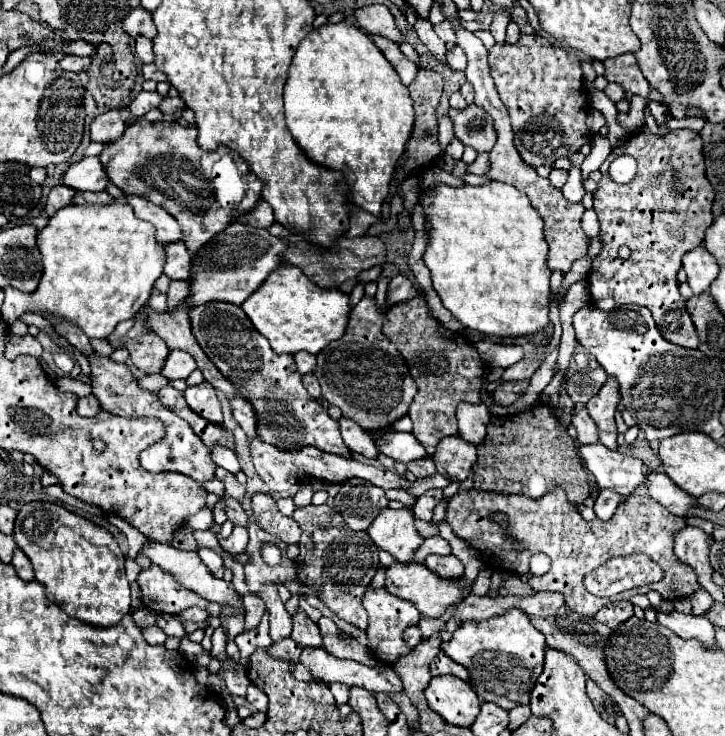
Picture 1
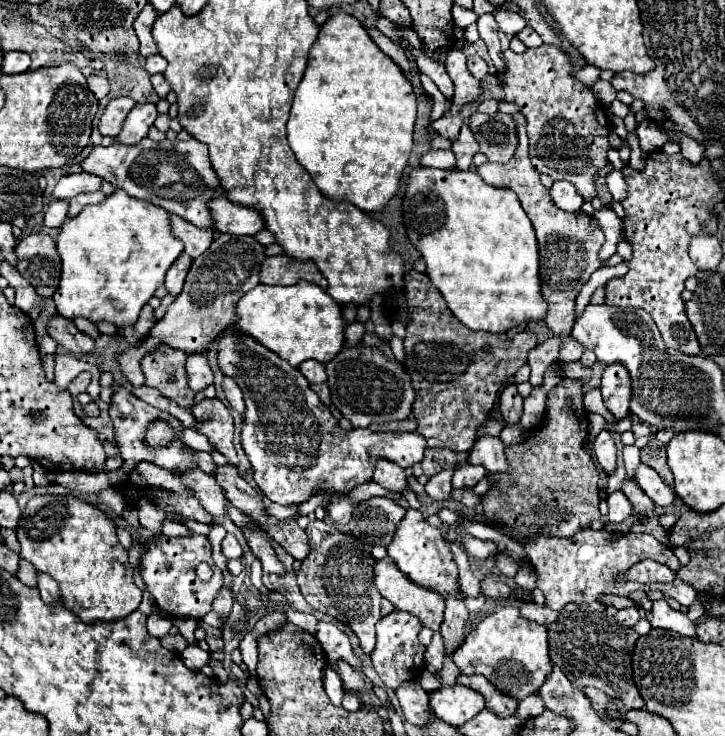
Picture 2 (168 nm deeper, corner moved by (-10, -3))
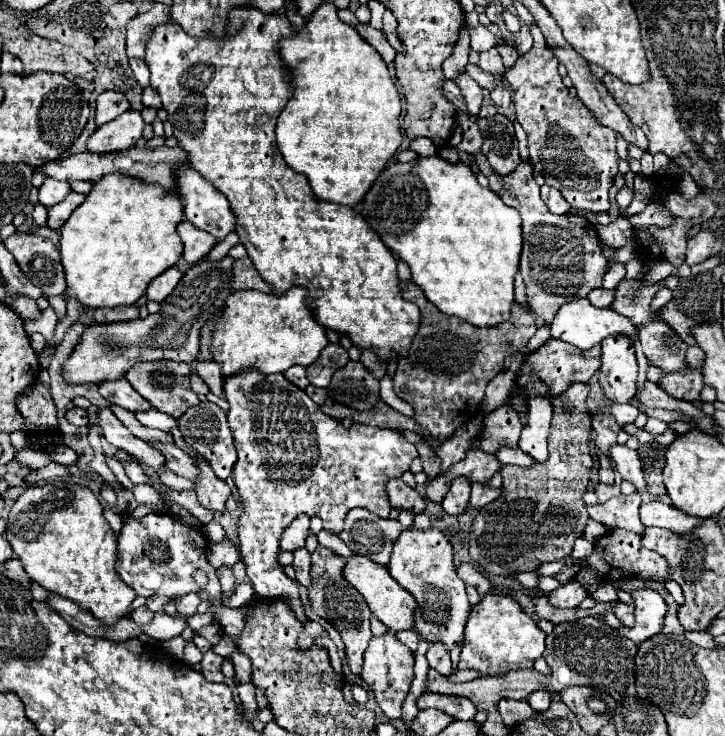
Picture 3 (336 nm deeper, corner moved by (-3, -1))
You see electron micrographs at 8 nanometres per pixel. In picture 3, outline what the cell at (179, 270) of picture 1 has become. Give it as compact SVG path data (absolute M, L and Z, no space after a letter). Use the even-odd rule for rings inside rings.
M172 266L172 268L168 268L168 272L156 276L156 278L150 282L148 290L146 290L148 300L162 302L162 300L174 290L174 286L178 284L180 278L182 278L182 272L178 270L178 266Z

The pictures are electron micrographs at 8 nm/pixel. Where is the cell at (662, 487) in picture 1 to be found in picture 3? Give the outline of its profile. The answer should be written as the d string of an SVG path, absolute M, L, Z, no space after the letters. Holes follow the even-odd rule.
M614 444L610 448L610 458L618 470L618 474L632 482L636 492L646 492L646 480L644 480L644 474L642 474L642 462L636 454L636 450L630 450L628 446L620 446L620 444Z

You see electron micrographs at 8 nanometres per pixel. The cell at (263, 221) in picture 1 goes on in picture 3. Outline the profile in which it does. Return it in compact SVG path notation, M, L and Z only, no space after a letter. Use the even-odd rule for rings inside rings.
M192 166L178 168L178 188L184 200L184 216L200 230L224 240L236 230L236 214L228 208L228 200Z

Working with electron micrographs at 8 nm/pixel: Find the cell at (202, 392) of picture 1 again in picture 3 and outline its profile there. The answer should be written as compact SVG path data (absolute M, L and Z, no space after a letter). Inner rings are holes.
M200 402L194 408L188 408L188 412L184 412L184 416L180 416L178 428L180 428L182 436L186 438L186 442L198 454L202 454L208 460L208 464L212 466L214 474L220 480L226 480L232 474L232 468L236 464L236 450L234 450L234 444L232 444L232 432L228 428L226 412L224 410L220 410L212 402Z

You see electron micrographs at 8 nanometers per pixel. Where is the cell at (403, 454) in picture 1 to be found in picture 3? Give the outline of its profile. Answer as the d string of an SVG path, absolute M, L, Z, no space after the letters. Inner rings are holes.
M246 368L224 380L224 394L230 404L228 424L234 436L234 448L238 452L238 462L234 464L234 484L244 504L244 512L240 514L238 522L238 536L246 574L250 576L256 594L264 598L286 596L290 610L302 624L306 624L308 618L298 596L298 586L284 574L282 566L276 562L282 530L298 514L308 514L320 516L324 522L324 530L340 534L346 514L356 506L368 508L370 512L388 518L390 502L384 484L388 478L402 476L408 470L410 462L418 456L418 450L398 430L374 428L366 424L352 424L350 428L344 428L338 420L318 410L320 406L304 390L286 380L280 372L262 376L256 372L256 368Z

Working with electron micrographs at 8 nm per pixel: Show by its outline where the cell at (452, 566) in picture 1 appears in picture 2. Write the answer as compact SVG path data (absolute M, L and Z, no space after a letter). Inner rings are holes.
M463 594L459 598L447 598L445 604L445 618L443 618L443 624L441 624L441 638L443 638L443 644L445 644L445 656L447 654L453 654L463 638L465 638L465 628L467 628L467 622L469 622L469 612L465 608L465 602L463 602Z

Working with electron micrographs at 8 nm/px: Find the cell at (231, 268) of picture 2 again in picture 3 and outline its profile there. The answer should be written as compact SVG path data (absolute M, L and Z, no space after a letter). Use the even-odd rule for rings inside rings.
M224 256L222 260L200 260L192 264L178 286L162 302L156 314L144 320L130 320L120 324L96 324L82 334L70 360L64 362L64 378L70 384L80 382L106 382L120 380L126 370L144 360L182 360L194 362L200 352L200 330L216 314L222 312L230 290L232 290L232 268L234 258Z

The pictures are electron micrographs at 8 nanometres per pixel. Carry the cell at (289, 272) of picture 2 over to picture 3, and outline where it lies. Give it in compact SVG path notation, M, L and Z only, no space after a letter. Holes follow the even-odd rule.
M242 258L234 266L234 290L244 290L244 288L256 288L262 292L272 292L272 284L264 282L254 268L250 258Z

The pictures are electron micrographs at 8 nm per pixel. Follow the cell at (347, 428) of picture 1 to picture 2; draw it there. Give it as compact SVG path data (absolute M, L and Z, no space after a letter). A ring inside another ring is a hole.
M377 462L377 466L375 466L375 476L373 476L373 480L379 484L379 486L383 486L383 488L387 488L387 490L391 490L391 492L405 492L405 490L409 490L409 482L407 482L407 476L403 474L403 470L397 466L397 464L393 464L393 462Z

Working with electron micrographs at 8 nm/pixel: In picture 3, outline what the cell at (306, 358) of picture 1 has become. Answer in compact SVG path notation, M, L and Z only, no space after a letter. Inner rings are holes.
M292 366L292 368L288 368L288 370L284 372L284 376L286 376L292 384L296 384L298 388L302 388L302 390L308 386L306 368L302 368L302 366Z

